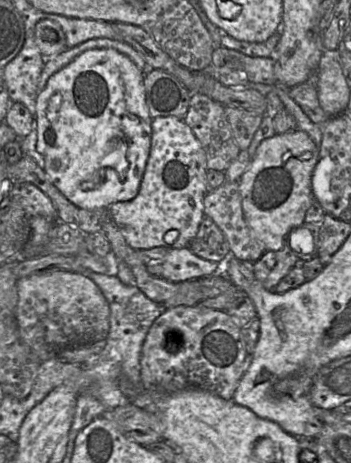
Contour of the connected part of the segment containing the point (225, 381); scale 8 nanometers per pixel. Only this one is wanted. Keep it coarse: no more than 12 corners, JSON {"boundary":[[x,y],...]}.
{"boundary":[[223,310],[154,321],[141,389],[231,400],[249,366]]}

